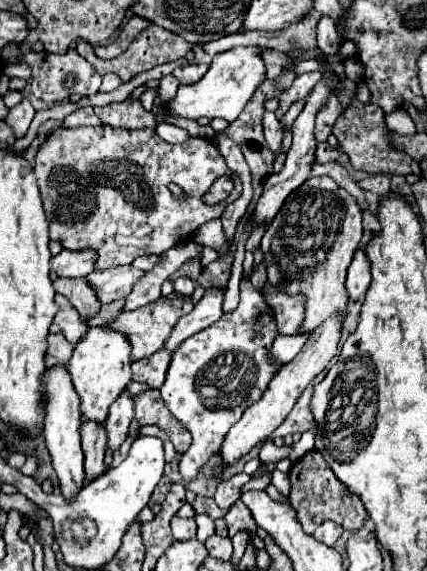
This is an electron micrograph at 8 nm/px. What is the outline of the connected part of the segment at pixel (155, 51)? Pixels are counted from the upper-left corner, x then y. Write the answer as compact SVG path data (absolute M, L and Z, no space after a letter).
M149 26L149 28L145 28L145 30L129 44L129 48L127 48L123 54L119 54L119 56L113 58L113 60L103 60L103 58L99 58L99 56L95 54L95 48L93 48L89 42L85 42L83 38L77 38L75 48L79 48L79 54L83 54L83 56L99 70L101 76L107 74L107 72L117 72L117 74L121 76L121 80L127 82L131 76L135 76L135 74L139 74L139 72L143 72L143 70L151 70L153 66L159 66L159 64L163 64L163 62L173 62L173 60L183 58L183 56L193 48L193 44L189 44L189 42L183 40L183 38L179 38L177 34L169 34L169 30L163 30L163 28L159 28L159 26Z

